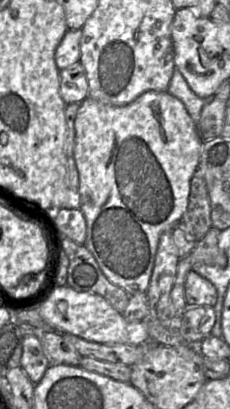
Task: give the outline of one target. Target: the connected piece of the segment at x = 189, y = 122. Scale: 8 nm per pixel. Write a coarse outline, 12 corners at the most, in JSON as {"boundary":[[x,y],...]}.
{"boundary":[[87,97],[84,246],[146,294],[204,141],[182,101]]}

